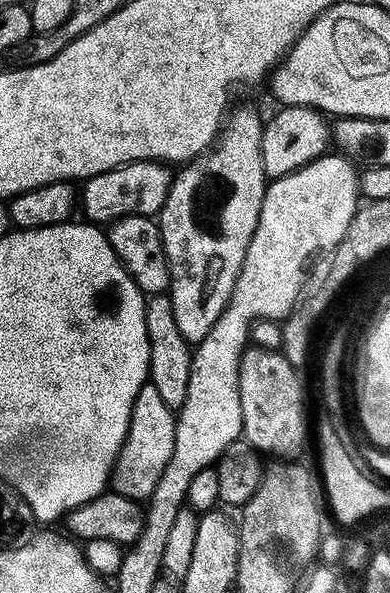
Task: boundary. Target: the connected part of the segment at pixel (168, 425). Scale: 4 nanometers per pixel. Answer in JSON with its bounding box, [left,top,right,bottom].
[111,384,176,500]

